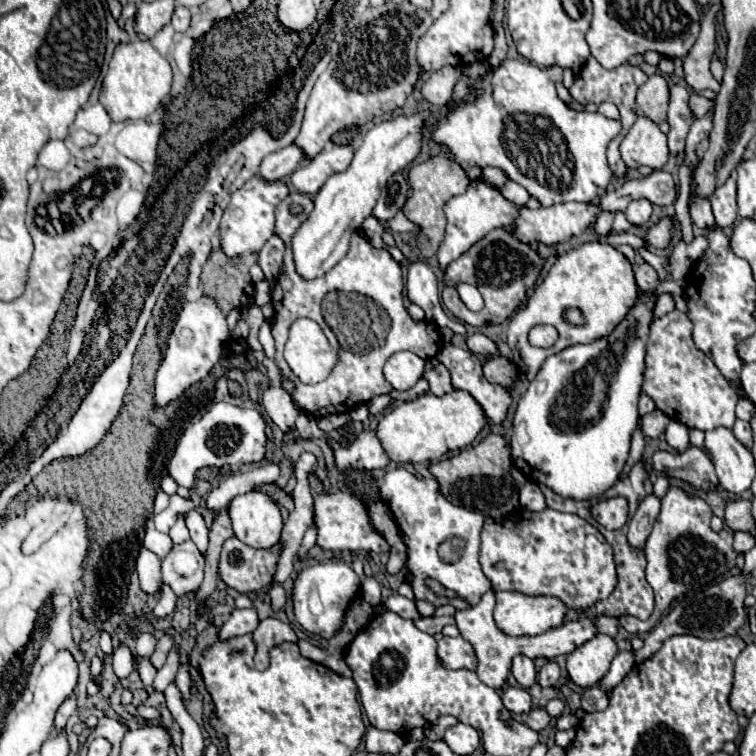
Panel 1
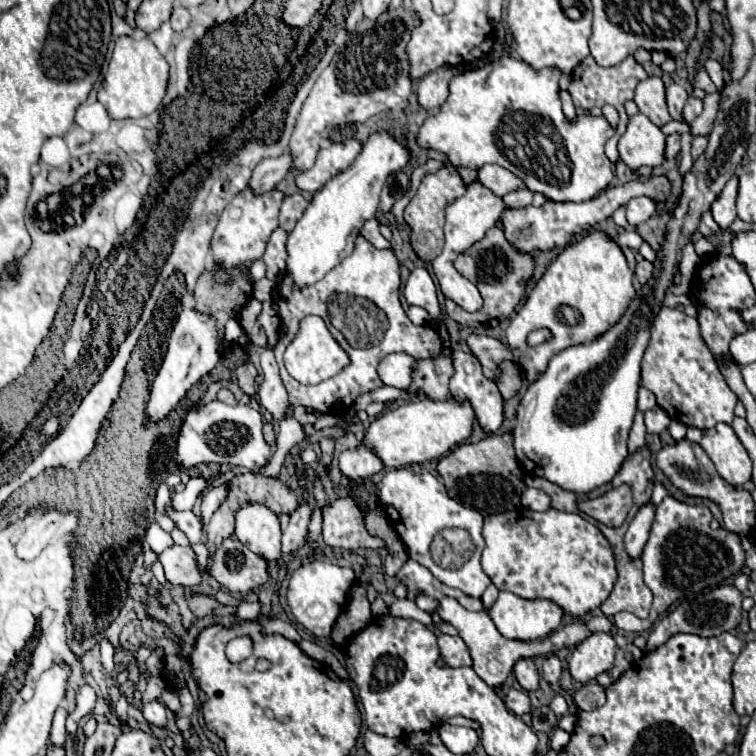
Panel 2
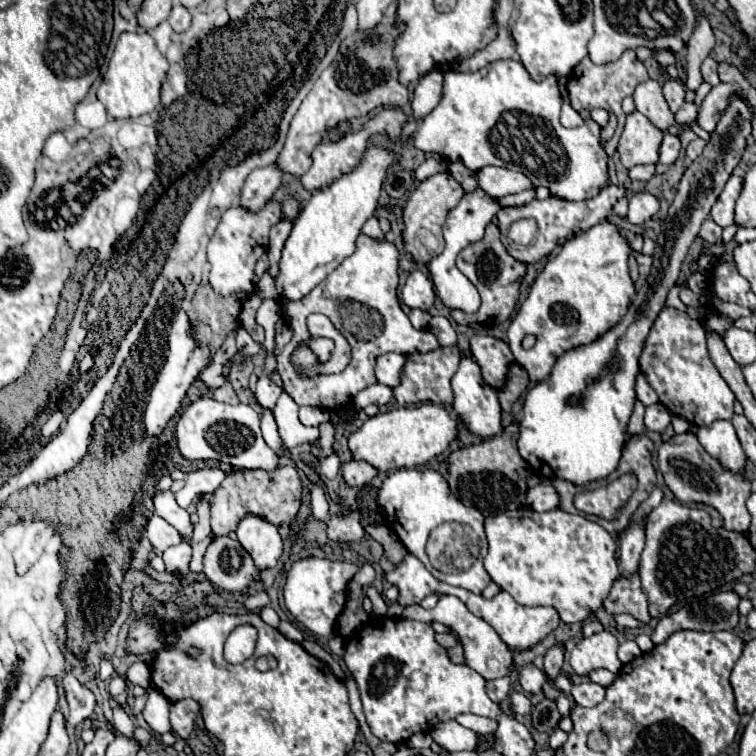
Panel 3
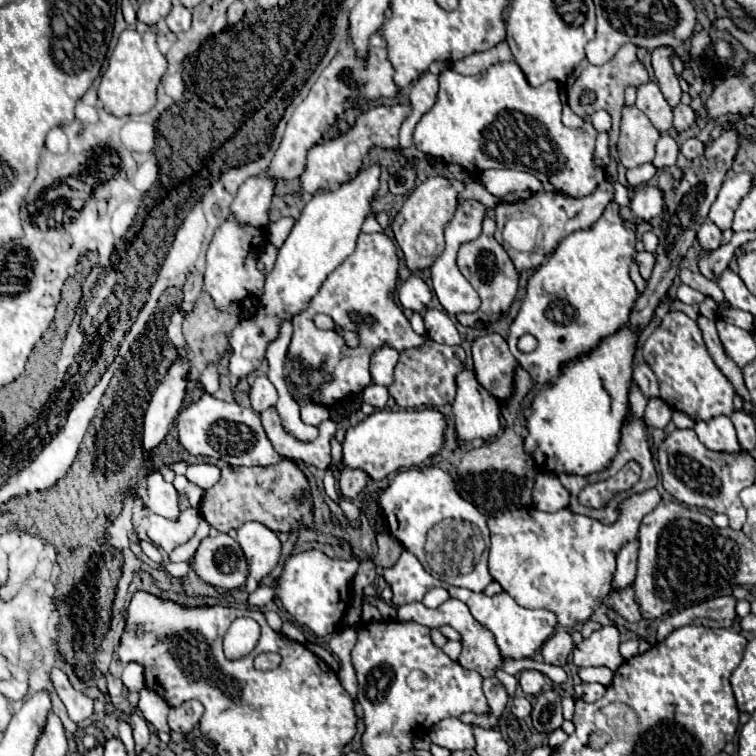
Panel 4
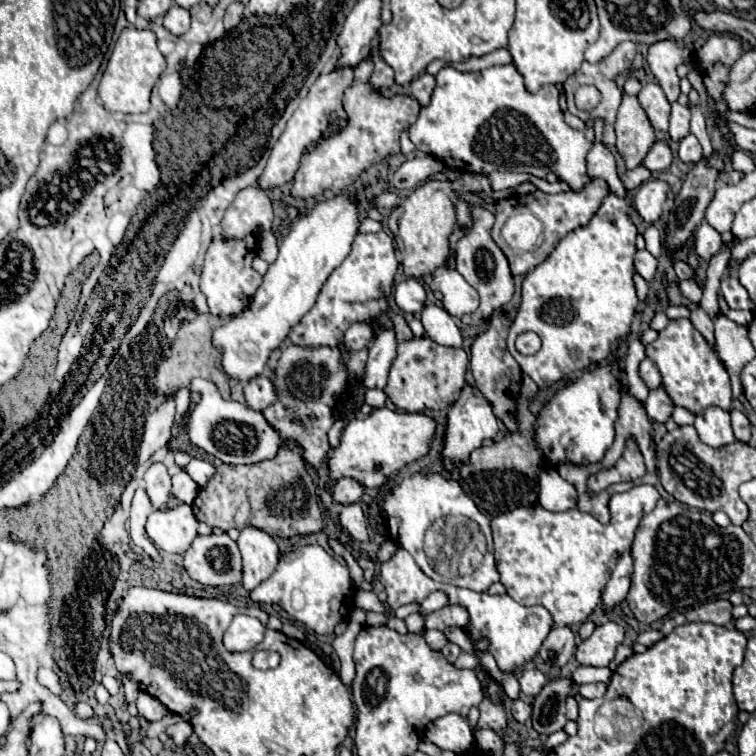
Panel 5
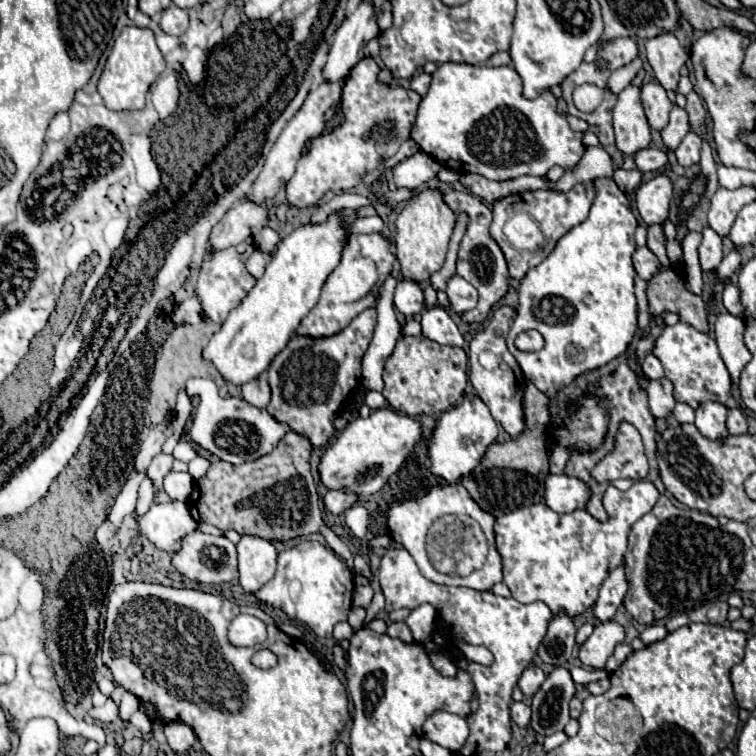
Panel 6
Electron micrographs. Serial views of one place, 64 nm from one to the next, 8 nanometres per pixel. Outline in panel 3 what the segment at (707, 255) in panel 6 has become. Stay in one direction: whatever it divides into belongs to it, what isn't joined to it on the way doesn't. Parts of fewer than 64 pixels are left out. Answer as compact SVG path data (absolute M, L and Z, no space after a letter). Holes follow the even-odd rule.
M706 218L704 224L702 224L702 228L700 228L700 238L706 244L716 244L720 236L722 236L722 228L712 218Z

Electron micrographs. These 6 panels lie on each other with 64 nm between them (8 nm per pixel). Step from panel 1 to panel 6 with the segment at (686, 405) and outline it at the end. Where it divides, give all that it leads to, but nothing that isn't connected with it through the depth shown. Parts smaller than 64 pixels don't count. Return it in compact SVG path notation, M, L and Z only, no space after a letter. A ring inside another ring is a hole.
M678 322L674 326L666 326L662 334L654 342L654 356L662 362L664 374L674 384L676 402L686 402L692 408L700 404L700 400L720 400L726 402L730 396L730 374L724 366L724 360L718 354L716 340L710 334L704 334L690 324Z

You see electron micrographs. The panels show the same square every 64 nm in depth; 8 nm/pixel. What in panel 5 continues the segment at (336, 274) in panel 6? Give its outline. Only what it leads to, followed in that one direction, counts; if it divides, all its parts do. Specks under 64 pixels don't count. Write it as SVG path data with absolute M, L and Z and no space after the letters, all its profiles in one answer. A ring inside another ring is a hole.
M386 232L356 234L346 260L328 276L314 308L292 328L290 340L304 346L340 346L344 332L356 320L378 320L382 310L390 310L388 296L392 292L394 274L398 268L394 242Z

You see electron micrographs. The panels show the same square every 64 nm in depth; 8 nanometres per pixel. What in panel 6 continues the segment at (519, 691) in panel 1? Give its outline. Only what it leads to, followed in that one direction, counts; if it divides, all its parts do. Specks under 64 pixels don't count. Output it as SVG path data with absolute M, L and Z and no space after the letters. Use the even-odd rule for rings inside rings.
M512 702L510 714L512 714L512 722L516 726L528 728L528 724L530 724L530 706L528 704L524 704L524 702Z

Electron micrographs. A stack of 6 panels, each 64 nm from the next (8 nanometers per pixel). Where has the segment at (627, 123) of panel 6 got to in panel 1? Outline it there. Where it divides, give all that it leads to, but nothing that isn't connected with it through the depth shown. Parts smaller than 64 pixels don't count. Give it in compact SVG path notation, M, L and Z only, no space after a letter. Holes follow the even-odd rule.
M638 116L620 144L620 154L626 166L662 168L668 162L666 134L650 118Z

